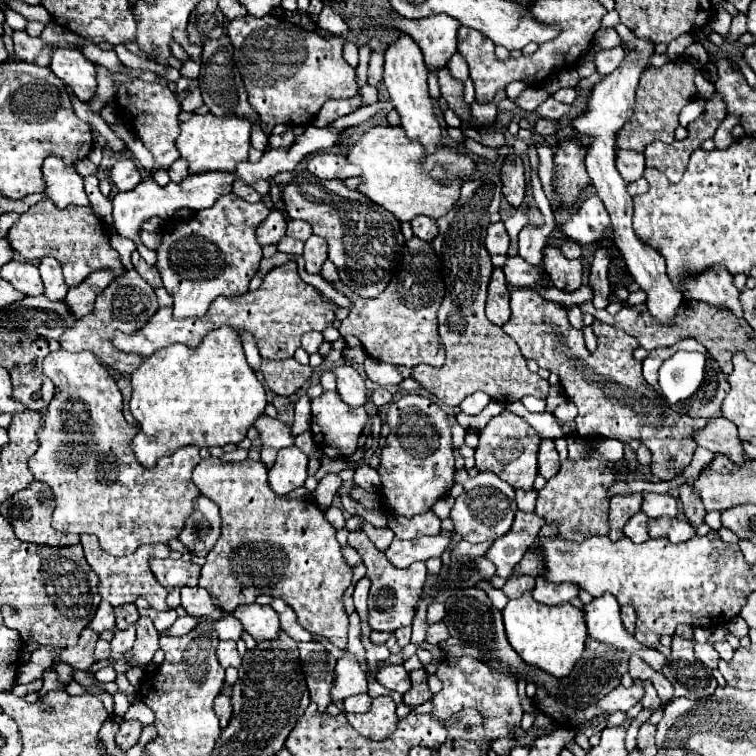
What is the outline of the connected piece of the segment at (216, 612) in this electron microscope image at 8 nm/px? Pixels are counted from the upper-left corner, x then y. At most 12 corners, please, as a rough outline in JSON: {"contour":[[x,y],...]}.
{"contour":[[181,588],[181,606],[197,618],[225,618],[205,588]]}

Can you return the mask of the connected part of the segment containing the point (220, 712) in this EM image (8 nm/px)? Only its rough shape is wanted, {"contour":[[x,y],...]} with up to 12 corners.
{"contour":[[219,694],[215,700],[215,714],[221,728],[233,714],[227,694]]}

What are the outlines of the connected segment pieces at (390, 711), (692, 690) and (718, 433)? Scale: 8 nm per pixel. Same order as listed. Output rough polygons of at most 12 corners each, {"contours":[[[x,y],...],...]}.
{"contours":[[[391,696],[373,700],[365,714],[347,714],[369,740],[385,740],[399,718]],[[673,636],[663,676],[673,696],[715,692],[713,670],[697,660],[695,640]],[[711,418],[695,442],[725,454],[739,466],[747,462],[737,426]]]}

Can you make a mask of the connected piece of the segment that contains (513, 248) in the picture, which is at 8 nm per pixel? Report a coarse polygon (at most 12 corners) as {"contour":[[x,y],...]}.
{"contour":[[517,209],[504,222],[510,237],[508,256],[518,255],[518,234],[527,223],[527,214]]}

